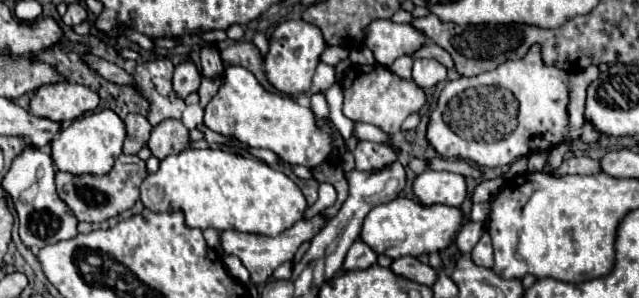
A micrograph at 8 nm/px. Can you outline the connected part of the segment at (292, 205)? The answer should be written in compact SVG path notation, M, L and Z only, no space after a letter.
M185 149L177 155L165 157L161 167L145 177L141 185L141 201L153 213L169 213L179 209L185 217L185 225L191 229L237 229L267 237L275 237L289 229L295 221L303 219L307 209L301 189L285 173L271 169L259 159L249 159L223 149Z

